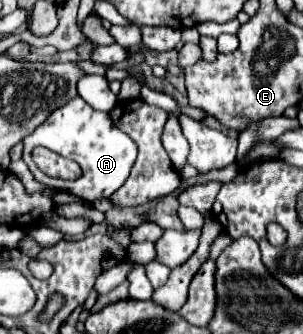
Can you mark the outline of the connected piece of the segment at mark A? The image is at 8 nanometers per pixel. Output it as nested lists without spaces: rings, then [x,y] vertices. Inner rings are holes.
[[[74,97],[66,105],[62,105],[62,109],[56,109],[22,143],[24,143],[22,159],[28,165],[28,169],[30,169],[30,173],[34,175],[36,181],[40,181],[46,186],[54,187],[54,189],[66,191],[70,195],[76,195],[76,197],[80,197],[80,199],[84,199],[88,203],[94,203],[96,199],[110,197],[116,189],[120,189],[122,183],[128,179],[130,169],[132,169],[132,165],[136,161],[136,145],[134,145],[132,137],[122,133],[114,125],[114,121],[110,121],[108,113],[92,109],[82,97]],[[38,145],[48,147],[50,151],[76,161],[82,167],[82,177],[76,179],[76,181],[64,181],[64,179],[52,179],[48,175],[44,175],[40,169],[36,169],[36,165],[34,165],[34,161],[30,157],[32,149],[38,147]]]

